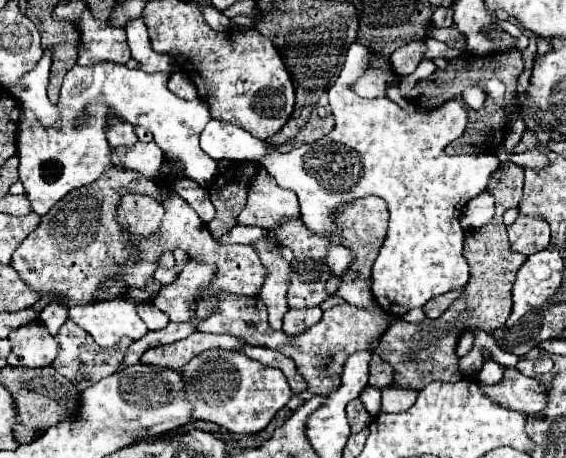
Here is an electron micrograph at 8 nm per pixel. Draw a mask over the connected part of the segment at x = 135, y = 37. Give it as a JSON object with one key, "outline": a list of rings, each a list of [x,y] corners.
{"outline":[[[134,18],[126,22],[128,46],[132,50],[132,58],[138,62],[140,70],[146,72],[176,72],[178,64],[168,54],[158,54],[152,50],[148,40],[148,30],[142,18]]]}

